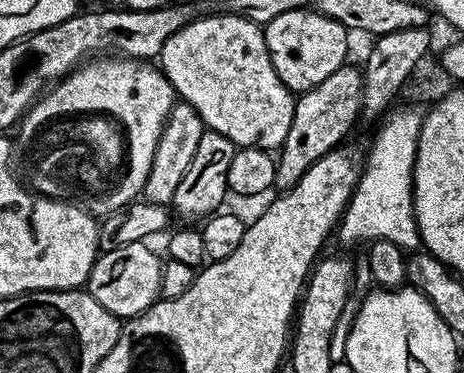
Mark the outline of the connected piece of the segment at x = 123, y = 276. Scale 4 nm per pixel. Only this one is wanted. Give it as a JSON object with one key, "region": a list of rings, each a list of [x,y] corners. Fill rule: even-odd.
{"region":[[[143,240],[99,252],[90,278],[85,283],[85,288],[92,295],[92,299],[96,299],[96,303],[100,303],[104,311],[112,311],[112,315],[119,319],[140,315],[149,305],[159,300],[163,258],[157,257],[148,245]]]}

